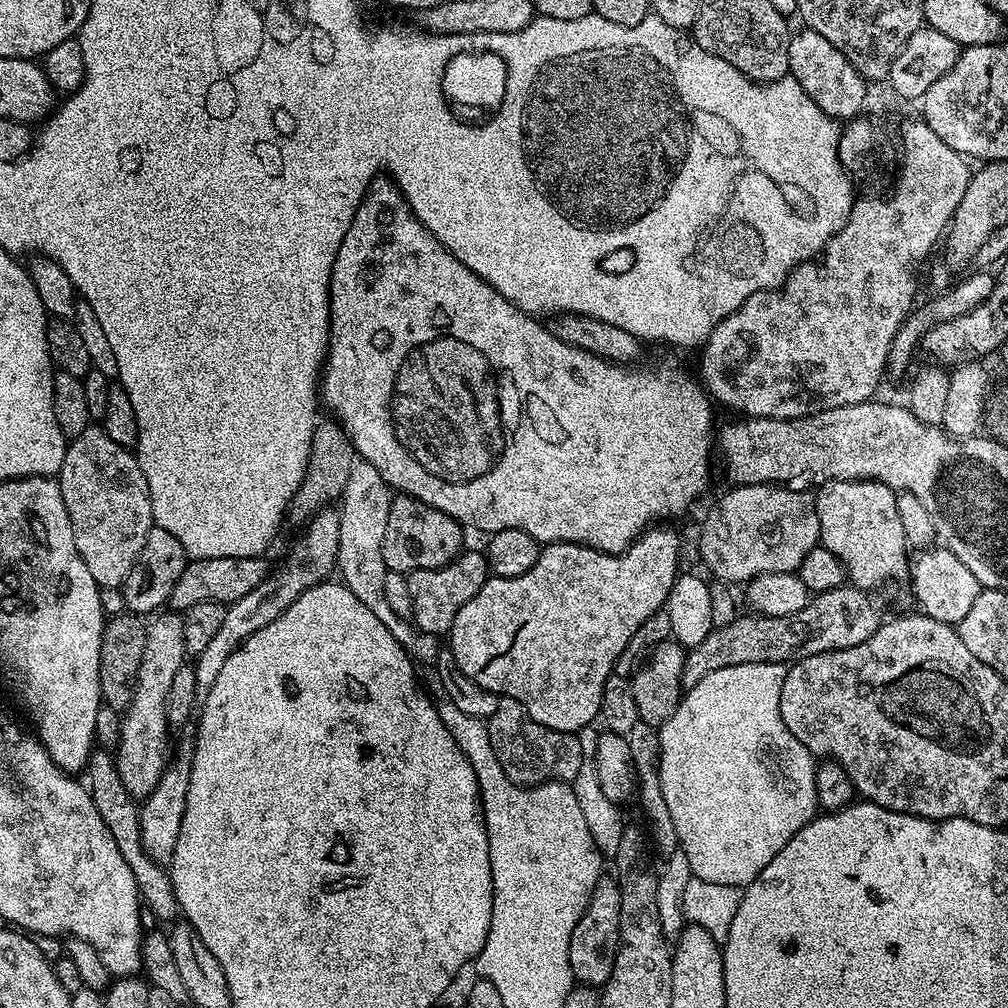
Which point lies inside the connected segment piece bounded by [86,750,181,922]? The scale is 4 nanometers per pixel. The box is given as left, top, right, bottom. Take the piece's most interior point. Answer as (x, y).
(121, 812)

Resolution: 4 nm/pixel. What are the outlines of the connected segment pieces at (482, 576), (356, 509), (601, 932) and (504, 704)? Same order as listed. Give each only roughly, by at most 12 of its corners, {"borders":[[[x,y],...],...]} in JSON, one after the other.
{"borders":[[[483,551],[407,573],[411,623],[451,632],[490,573]],[[356,459],[338,501],[339,579],[396,641],[382,542],[393,489]],[[601,875],[570,934],[573,981],[603,986],[620,945],[622,894]],[[500,697],[486,723],[521,786],[575,781],[579,735],[534,722]]]}

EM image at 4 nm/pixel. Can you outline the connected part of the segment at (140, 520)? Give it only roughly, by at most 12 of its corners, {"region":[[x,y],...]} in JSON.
{"region":[[89,426],[58,479],[86,570],[120,588],[154,527],[135,455]]}

